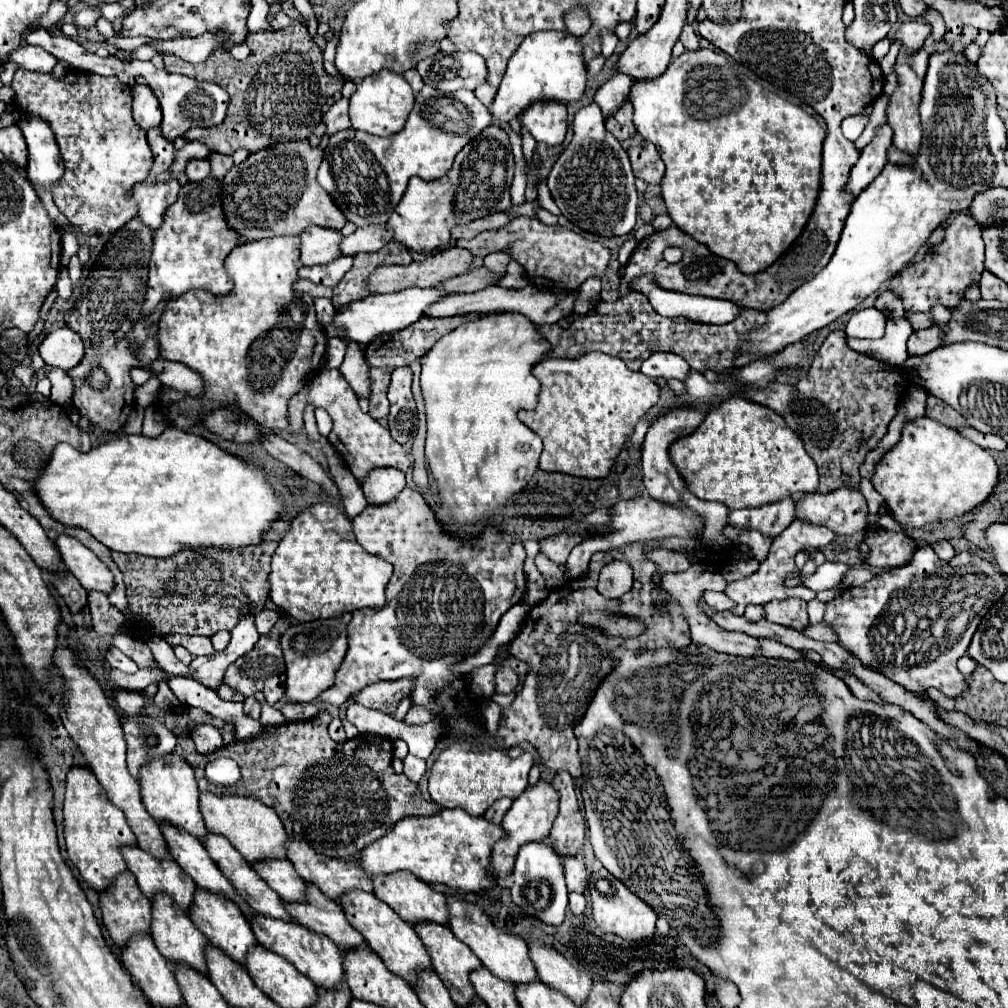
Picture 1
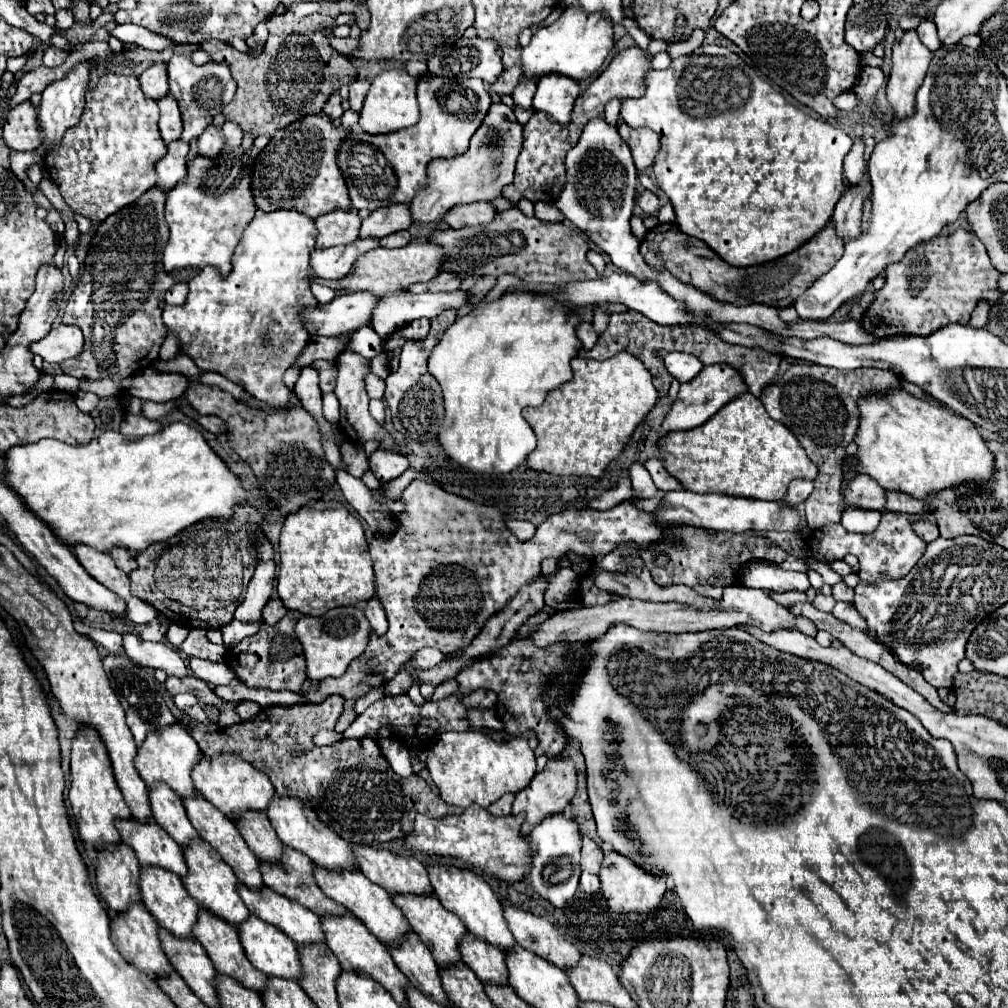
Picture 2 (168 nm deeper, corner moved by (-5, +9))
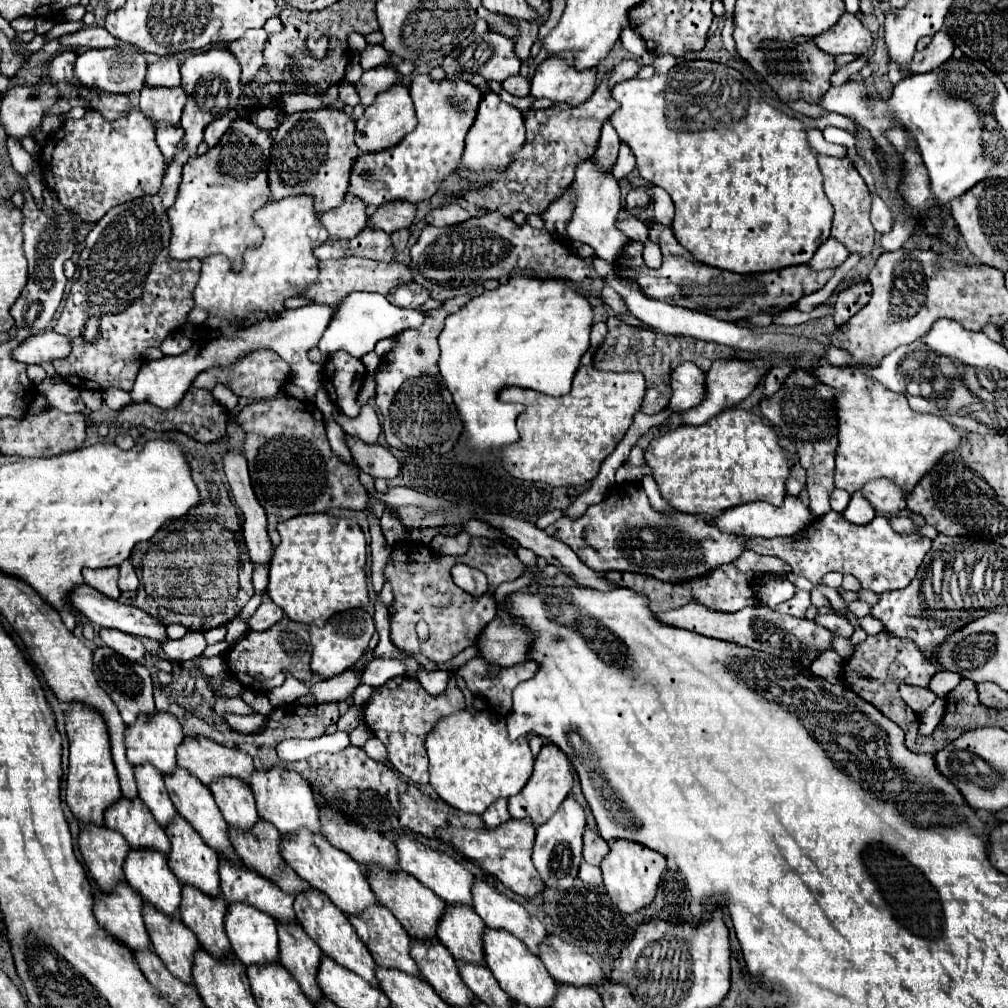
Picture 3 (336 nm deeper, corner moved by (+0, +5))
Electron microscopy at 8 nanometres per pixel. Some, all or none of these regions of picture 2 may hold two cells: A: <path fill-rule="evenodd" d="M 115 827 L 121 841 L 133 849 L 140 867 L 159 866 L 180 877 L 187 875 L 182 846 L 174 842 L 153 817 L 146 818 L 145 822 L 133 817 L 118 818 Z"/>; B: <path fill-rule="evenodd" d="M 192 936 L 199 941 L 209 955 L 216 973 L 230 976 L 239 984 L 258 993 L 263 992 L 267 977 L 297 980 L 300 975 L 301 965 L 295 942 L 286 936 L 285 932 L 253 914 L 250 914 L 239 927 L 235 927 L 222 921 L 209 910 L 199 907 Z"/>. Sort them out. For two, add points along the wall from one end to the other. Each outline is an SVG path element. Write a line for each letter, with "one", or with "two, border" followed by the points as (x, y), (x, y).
A: one
B: two, border (237, 927), (238, 939), (244, 954), (267, 976)

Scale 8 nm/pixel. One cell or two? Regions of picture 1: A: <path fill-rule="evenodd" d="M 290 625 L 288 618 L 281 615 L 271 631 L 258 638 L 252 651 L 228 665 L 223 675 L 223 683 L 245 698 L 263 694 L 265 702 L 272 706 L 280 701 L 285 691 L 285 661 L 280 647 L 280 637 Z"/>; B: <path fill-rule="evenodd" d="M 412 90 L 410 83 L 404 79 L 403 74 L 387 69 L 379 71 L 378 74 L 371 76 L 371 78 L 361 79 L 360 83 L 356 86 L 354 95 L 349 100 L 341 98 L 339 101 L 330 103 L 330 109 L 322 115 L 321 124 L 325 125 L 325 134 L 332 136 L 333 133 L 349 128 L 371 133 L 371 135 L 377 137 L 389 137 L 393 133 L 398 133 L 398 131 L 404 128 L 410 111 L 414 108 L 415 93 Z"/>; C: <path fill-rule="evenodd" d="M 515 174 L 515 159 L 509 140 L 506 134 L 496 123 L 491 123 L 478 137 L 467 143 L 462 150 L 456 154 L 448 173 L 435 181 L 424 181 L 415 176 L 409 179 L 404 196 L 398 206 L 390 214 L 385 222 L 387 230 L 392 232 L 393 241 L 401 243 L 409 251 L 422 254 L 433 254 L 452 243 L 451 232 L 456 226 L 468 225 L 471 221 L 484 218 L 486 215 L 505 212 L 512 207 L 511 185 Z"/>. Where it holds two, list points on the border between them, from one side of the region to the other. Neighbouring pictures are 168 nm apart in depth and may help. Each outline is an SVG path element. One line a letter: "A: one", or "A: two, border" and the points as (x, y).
A: one
B: two, border (349, 100), (348, 117), (351, 127)
C: one

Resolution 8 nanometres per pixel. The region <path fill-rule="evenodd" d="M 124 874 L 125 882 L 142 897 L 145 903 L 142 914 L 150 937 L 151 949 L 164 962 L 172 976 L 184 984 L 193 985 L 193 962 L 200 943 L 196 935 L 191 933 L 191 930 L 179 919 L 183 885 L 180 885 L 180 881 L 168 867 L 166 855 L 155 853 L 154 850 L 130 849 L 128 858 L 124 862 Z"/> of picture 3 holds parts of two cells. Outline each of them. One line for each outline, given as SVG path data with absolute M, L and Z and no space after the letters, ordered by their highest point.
M130 849L124 862L124 874L125 882L142 897L145 905L152 906L161 914L166 914L166 917L179 917L183 885L180 885L180 881L168 867L165 854L148 849Z
M144 905L143 921L150 937L151 949L172 976L193 985L193 962L200 943L179 917L166 917L149 905Z

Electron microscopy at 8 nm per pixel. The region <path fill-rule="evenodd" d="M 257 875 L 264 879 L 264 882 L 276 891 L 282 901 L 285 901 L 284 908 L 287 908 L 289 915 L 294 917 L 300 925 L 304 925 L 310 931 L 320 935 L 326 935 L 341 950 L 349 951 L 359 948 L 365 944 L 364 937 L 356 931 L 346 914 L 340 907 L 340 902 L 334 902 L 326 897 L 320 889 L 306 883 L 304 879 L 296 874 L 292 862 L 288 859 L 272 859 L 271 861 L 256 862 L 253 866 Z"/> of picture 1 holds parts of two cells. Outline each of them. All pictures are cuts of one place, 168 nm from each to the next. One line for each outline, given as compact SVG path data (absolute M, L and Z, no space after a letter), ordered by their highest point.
M272 859L256 862L253 866L257 875L276 891L282 901L302 905L307 902L308 883L296 874L292 862L288 859Z
M311 884L307 889L307 902L302 905L285 903L284 908L300 925L314 933L326 935L341 950L349 951L365 944L362 934L346 919L340 902L329 899Z

